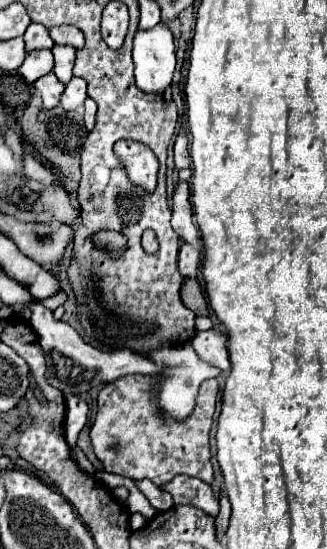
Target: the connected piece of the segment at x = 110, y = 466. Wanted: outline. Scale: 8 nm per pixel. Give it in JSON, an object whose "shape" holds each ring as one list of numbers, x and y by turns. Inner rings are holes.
{"shape":[[123,376,105,384,99,392,97,416,91,428,91,444,105,471,131,480,150,479,162,486,175,475,186,474,211,484,214,471,209,452,209,430,217,404,217,380,205,380,199,388,197,406,185,422,175,422,155,406,157,382,151,376]]}

